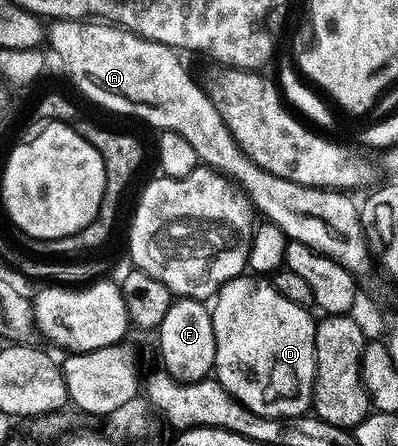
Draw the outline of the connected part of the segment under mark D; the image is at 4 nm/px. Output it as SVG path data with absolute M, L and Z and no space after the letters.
M242 273L220 288L210 313L215 338L213 375L235 400L266 419L296 419L312 410L316 320L308 308L281 297L266 278Z

